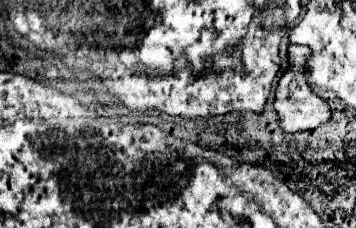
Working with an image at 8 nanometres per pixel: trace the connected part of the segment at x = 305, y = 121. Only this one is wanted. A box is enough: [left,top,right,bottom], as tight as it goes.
[274,46,330,134]

